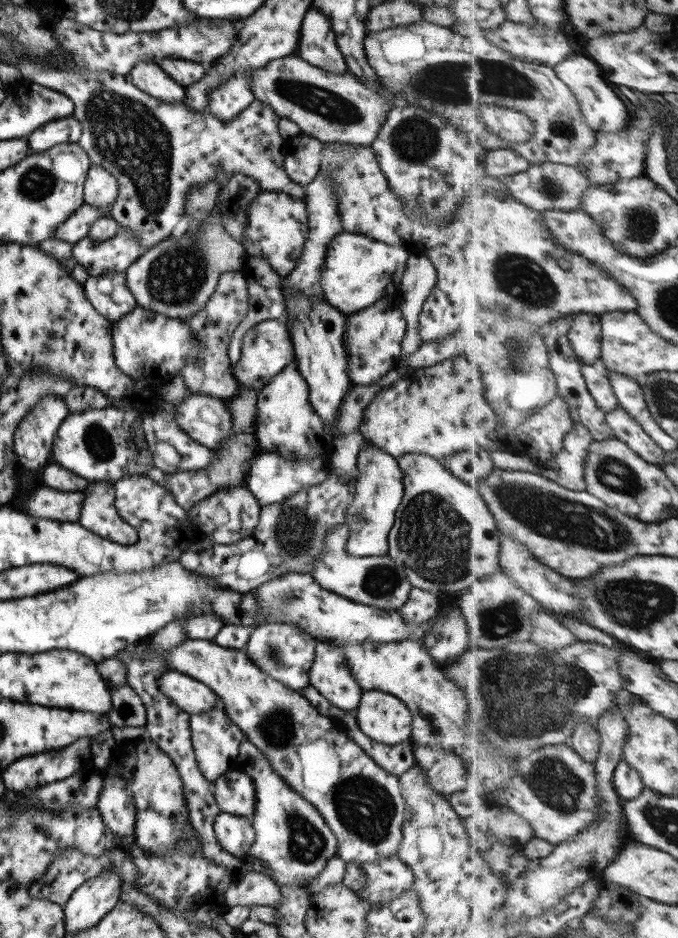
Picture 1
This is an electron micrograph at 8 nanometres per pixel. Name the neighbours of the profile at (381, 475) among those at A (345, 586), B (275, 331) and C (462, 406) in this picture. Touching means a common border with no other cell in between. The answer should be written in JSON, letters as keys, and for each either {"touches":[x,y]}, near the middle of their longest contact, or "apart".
{"A":{"touches":[353,555]},"B":"apart","C":{"touches":[385,452]}}

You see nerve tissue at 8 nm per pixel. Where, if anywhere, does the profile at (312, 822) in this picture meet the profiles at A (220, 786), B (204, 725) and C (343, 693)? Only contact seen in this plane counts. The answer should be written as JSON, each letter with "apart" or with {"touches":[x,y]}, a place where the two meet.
{"A":{"touches":[253,789]},"B":{"touches":[236,753]},"C":"apart"}

